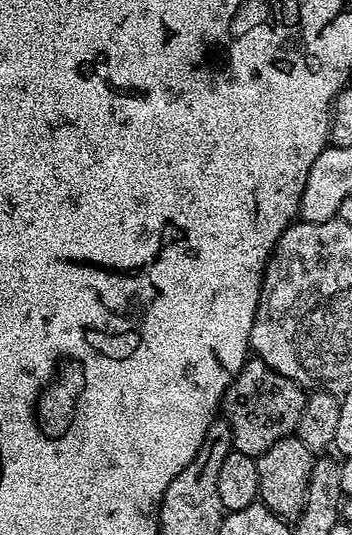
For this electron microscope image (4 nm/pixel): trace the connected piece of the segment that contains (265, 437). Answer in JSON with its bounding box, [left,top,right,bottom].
[222,358,307,457]

